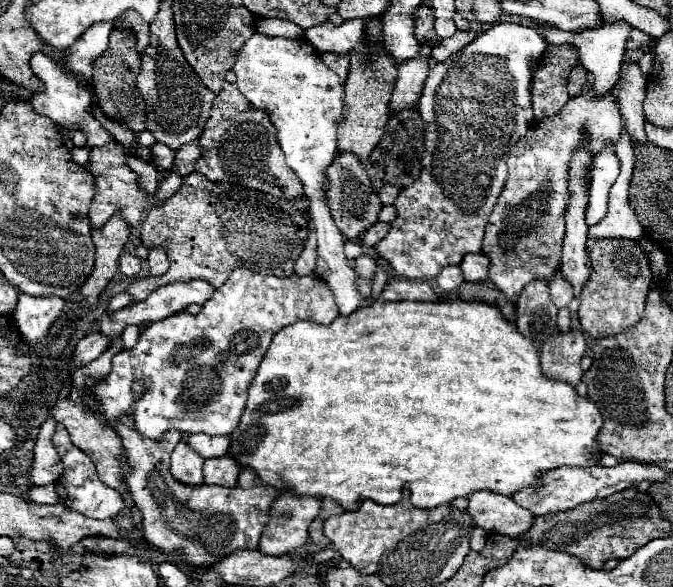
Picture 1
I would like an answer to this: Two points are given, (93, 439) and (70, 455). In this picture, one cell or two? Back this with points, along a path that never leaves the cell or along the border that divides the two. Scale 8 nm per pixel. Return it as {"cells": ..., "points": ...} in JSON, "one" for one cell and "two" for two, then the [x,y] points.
{"cells":"two","points":[[64,430],[70,435],[71,441],[95,463],[99,479],[105,485],[117,491],[127,502]]}

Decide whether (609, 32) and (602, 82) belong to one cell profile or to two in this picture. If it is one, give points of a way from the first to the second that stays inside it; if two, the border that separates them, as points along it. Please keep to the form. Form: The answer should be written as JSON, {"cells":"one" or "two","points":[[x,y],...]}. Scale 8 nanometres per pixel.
{"cells":"one","points":[[601,57]]}

